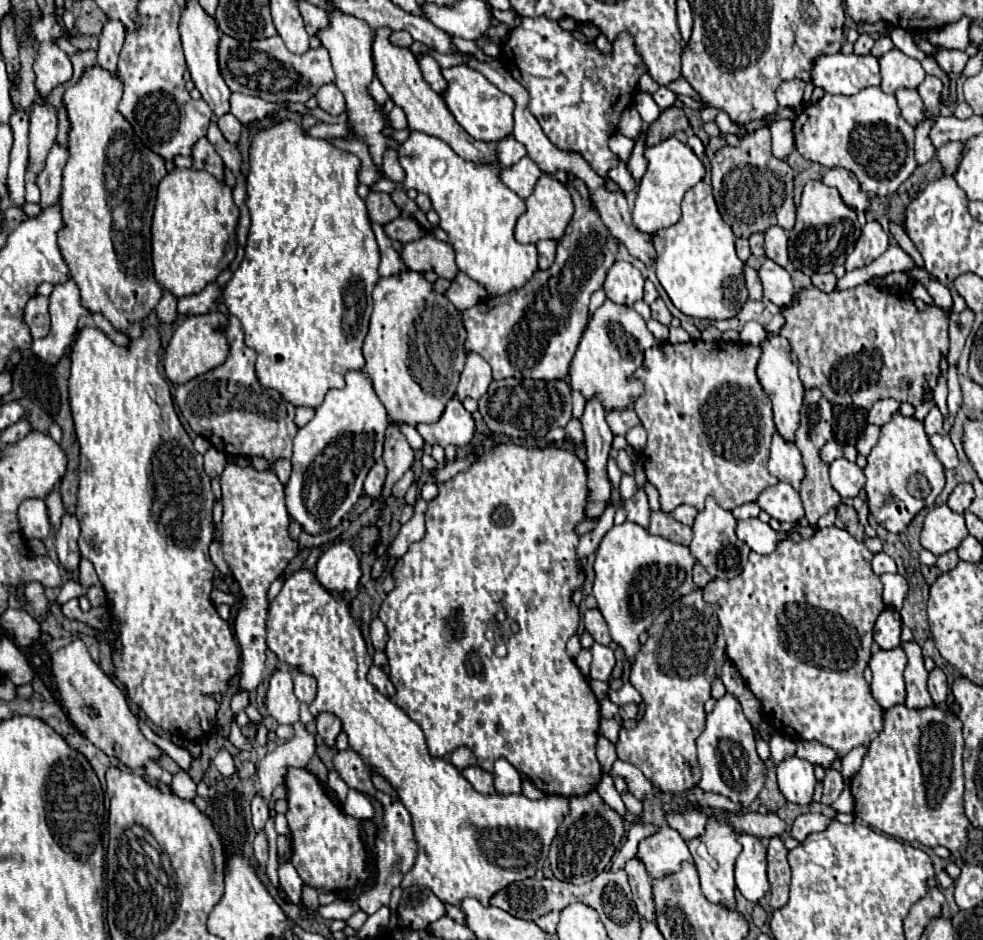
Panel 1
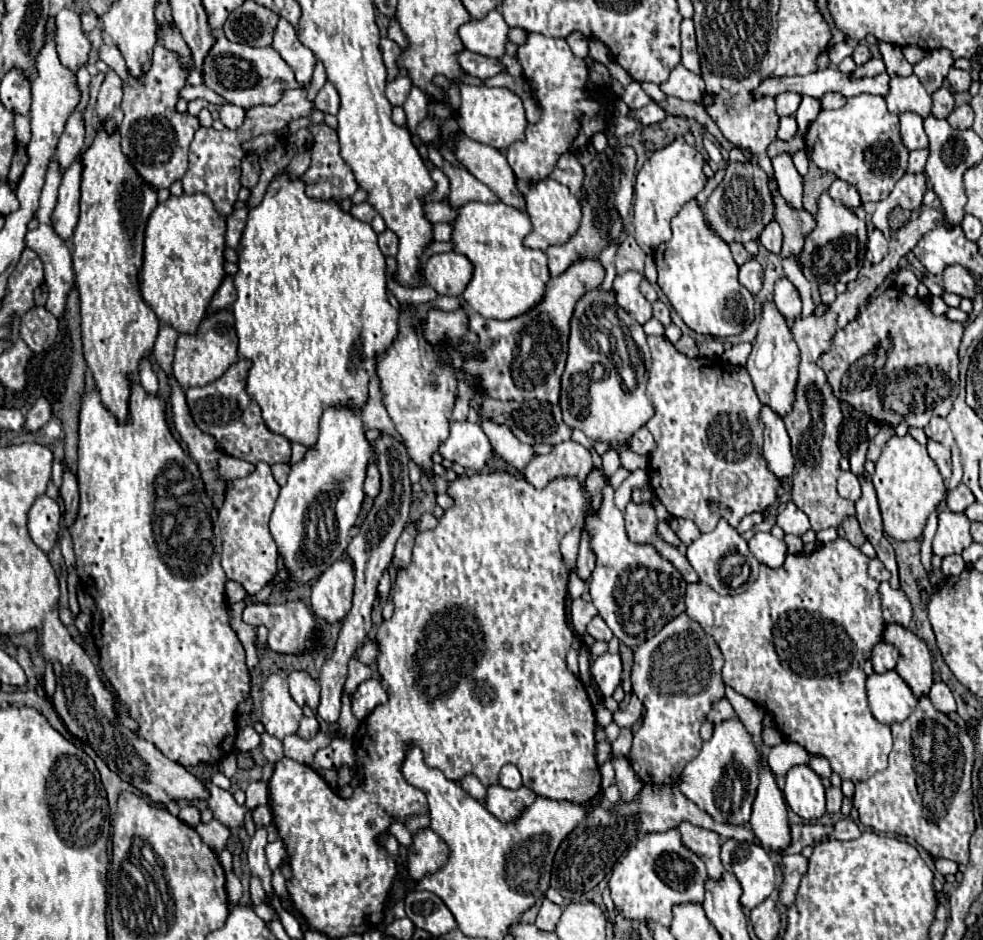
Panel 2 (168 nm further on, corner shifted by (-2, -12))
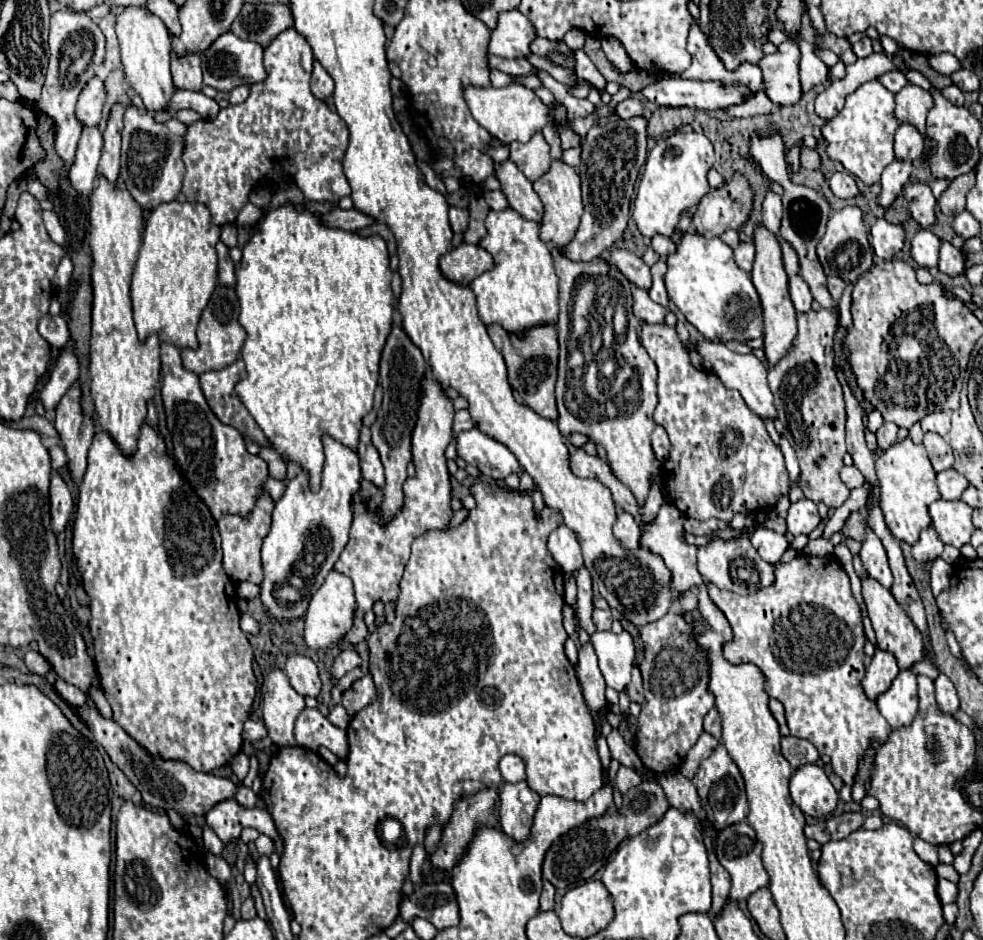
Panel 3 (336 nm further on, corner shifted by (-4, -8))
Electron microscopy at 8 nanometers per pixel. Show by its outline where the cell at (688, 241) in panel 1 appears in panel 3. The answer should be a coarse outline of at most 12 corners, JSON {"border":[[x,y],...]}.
{"border":[[671,235],[665,287],[709,341],[763,335],[751,275],[721,239]]}

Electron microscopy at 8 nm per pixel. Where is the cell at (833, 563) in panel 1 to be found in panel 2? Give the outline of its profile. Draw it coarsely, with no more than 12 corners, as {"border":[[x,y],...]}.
{"border":[[845,539],[687,583],[725,685],[843,781],[885,769],[867,705],[885,627]]}

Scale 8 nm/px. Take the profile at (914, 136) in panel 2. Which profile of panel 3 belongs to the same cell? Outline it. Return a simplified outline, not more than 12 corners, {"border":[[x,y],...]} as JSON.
{"border":[[911,123],[895,133],[895,157],[915,161],[923,135]]}

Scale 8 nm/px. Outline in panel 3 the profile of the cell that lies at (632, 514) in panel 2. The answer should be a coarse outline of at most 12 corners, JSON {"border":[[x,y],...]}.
{"border":[[623,513],[613,527],[615,537],[637,549],[641,527],[631,513]]}

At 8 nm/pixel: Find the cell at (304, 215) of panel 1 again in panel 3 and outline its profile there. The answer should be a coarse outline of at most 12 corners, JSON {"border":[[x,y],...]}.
{"border":[[293,203],[235,265],[275,451],[357,449],[395,297],[385,241]]}

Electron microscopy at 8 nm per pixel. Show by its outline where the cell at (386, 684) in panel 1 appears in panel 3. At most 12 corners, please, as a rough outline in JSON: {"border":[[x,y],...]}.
{"border":[[367,673],[343,695],[343,707],[355,715],[377,697]]}

